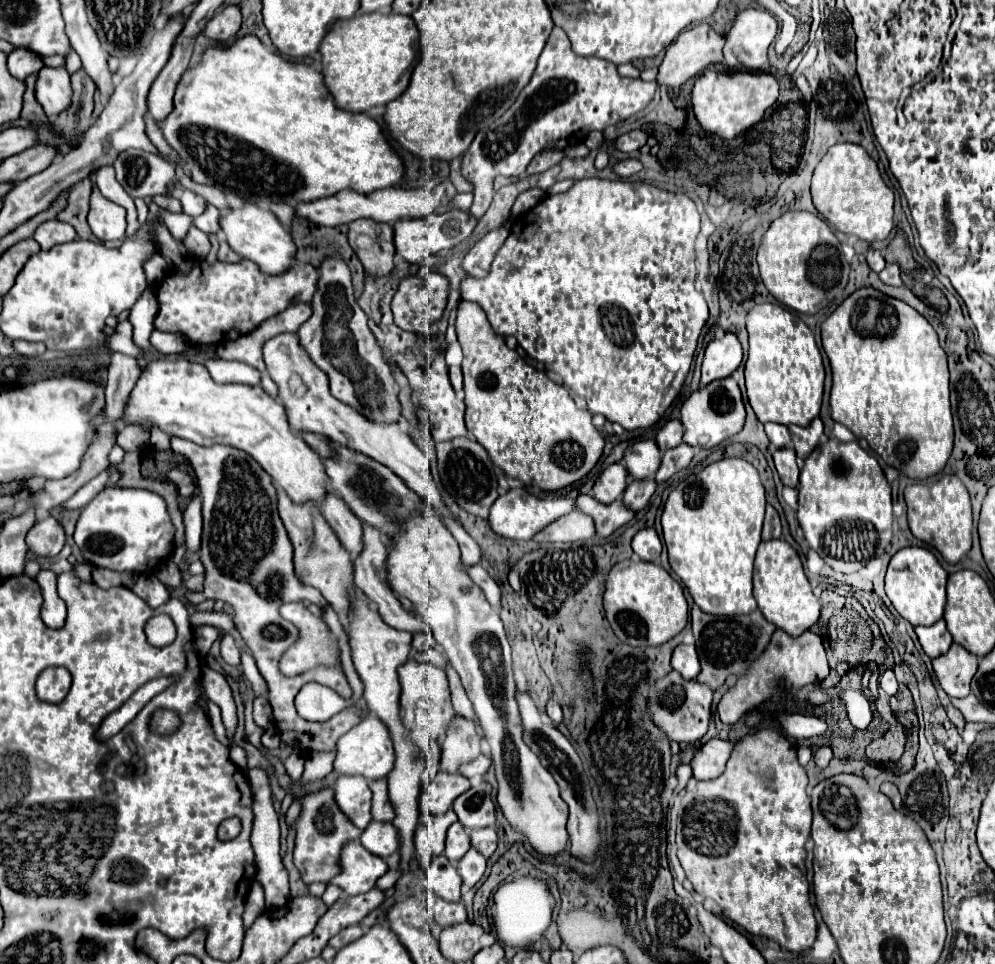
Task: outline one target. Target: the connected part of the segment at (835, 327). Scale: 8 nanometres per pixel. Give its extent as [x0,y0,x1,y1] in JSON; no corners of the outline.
[822,288,954,480]

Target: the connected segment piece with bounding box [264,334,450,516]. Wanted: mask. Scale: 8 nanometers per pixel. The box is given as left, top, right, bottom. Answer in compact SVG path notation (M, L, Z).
M280 334L268 340L264 344L264 362L270 378L276 382L280 390L280 400L286 408L292 430L296 432L310 430L316 434L326 434L330 436L330 440L370 456L372 460L388 466L394 474L398 474L408 484L410 490L418 492L440 514L450 516L448 508L442 504L442 496L436 484L424 476L430 470L430 466L426 462L426 456L410 440L410 436L402 434L396 422L376 424L374 420L360 416L360 412L356 412L354 408L348 408L348 404L342 404L340 400L336 400L330 394L326 372L320 372L320 368L316 368L316 364L308 360L308 354L304 354L304 348L300 348L300 340L296 340L296 334Z

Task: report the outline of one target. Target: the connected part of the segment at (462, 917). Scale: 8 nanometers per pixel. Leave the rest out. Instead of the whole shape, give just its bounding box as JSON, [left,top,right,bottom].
[432,898,468,928]

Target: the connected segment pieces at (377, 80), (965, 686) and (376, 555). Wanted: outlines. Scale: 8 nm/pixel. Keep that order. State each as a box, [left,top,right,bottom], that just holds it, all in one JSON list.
[[320,12,420,112],[932,642,978,698],[354,524,424,632]]

